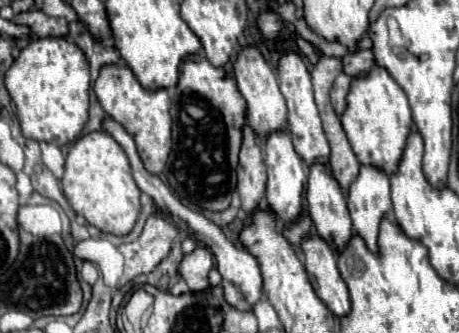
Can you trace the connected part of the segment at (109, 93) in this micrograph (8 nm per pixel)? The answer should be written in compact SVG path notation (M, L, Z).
M111 64L111 66L101 68L101 74L95 82L95 94L97 94L103 110L133 136L139 156L141 156L143 164L147 166L147 172L161 174L165 168L165 162L169 158L169 152L171 152L171 116L169 116L171 98L169 98L169 92L167 90L149 92L137 82L137 78L133 76L133 72L127 66Z

